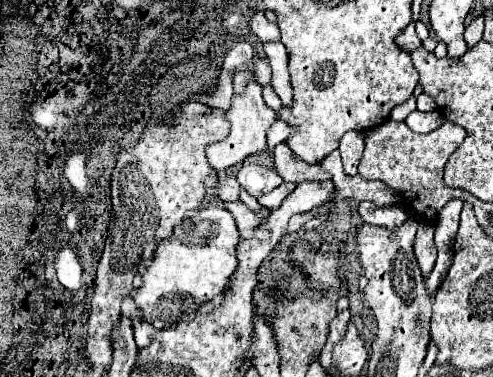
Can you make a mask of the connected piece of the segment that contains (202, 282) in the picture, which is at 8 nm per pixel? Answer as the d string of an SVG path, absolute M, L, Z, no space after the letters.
M226 202L224 208L209 205L193 211L180 224L180 228L176 228L170 246L168 242L160 242L150 268L142 276L142 286L138 288L134 302L142 310L144 320L162 330L166 326L178 324L184 314L192 314L202 304L214 300L216 296L222 296L224 288L228 288L228 282L238 268L238 228L244 230L250 226L258 226L270 212L267 208L259 213L252 212L240 202Z

